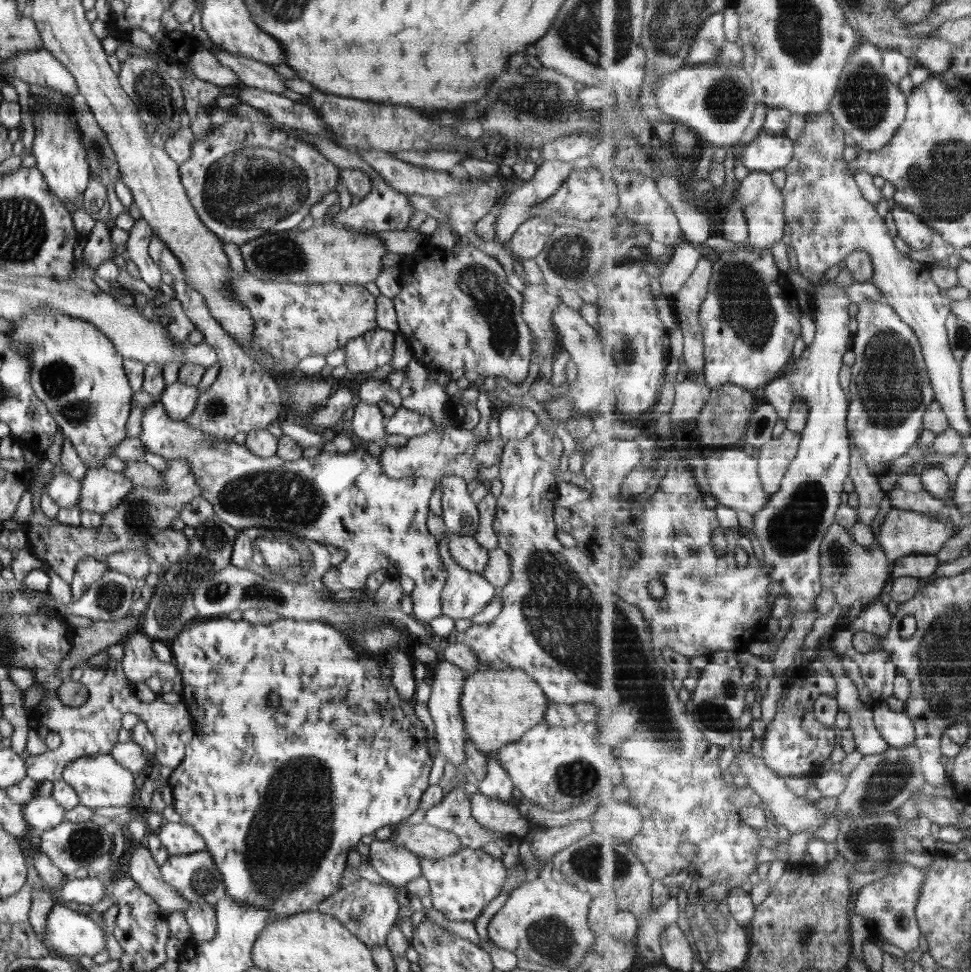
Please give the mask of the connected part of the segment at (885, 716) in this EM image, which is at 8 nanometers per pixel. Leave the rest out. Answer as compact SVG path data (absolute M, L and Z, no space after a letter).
M883 701L877 702L874 709L878 726L890 744L904 748L917 742L918 731L915 719L907 710L896 712Z

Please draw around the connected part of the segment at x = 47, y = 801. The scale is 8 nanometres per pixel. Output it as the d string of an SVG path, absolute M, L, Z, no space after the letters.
M35 796L23 805L22 812L27 824L41 834L64 821L66 810L52 796L48 798Z

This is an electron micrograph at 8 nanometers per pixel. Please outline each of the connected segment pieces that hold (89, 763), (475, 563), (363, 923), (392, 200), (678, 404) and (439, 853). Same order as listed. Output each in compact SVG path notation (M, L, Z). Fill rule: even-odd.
M110 754L96 757L82 757L70 762L63 770L61 778L75 788L79 804L91 809L108 806L129 806L137 784L132 773L123 768Z
M447 534L451 557L466 570L483 576L488 562L489 550L480 546L475 537L470 535Z
M359 878L356 882L342 886L339 892L326 898L316 909L337 918L372 949L387 942L387 936L395 925L398 908L401 907L396 900L397 895L398 891L392 885L371 883Z
M368 168L368 177L372 176L372 190L370 194L364 197L361 202L356 205L351 205L350 208L342 210L334 216L333 224L341 225L347 228L367 228L372 230L374 233L382 231L397 231L406 230L409 221L413 215L412 203L408 201L405 194L400 191L393 190L386 182L382 179L382 176L378 176L376 171L372 168Z
M691 377L683 382L676 383L676 385L676 401L670 412L673 422L680 424L680 420L700 418L702 410L706 408L709 399L713 396L713 388L697 382Z
M426 822L416 825L400 824L395 828L391 839L417 854L420 859L446 858L456 854L462 847L456 833L439 830Z

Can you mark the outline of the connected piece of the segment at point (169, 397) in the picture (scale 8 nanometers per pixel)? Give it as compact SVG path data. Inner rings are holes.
M178 378L173 384L166 385L158 398L162 401L167 416L182 422L192 414L199 395L199 390L195 386L186 384Z

